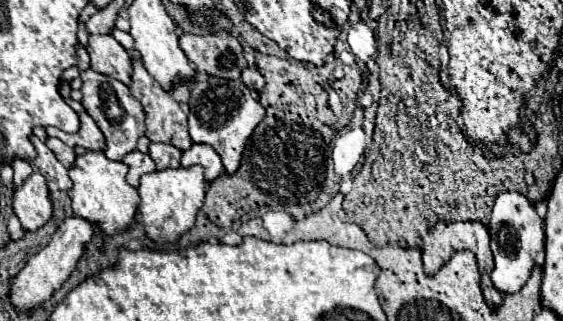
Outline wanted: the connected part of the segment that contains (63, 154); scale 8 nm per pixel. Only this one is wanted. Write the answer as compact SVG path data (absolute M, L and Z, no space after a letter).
M49 138L47 140L47 146L55 152L55 156L57 156L57 160L69 170L69 168L73 168L75 166L75 152L67 146L67 144L63 144L61 140L55 140L55 138Z

